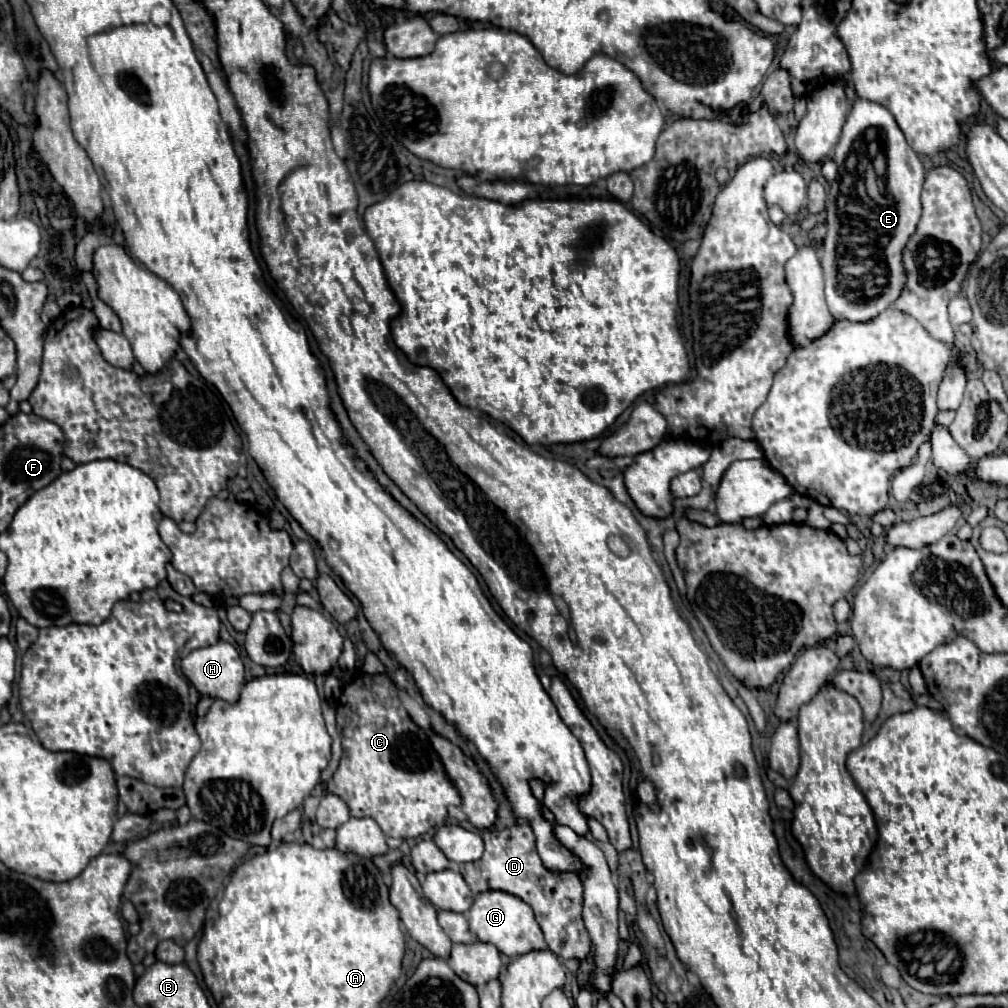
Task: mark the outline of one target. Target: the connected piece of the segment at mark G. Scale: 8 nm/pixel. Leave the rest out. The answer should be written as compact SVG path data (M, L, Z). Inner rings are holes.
M491 890L491 892L479 894L475 898L471 910L467 912L467 918L469 918L471 932L477 936L477 940L495 944L497 950L509 958L523 956L531 950L545 950L547 948L543 932L535 920L531 906L527 906L521 898L511 896L507 892Z

